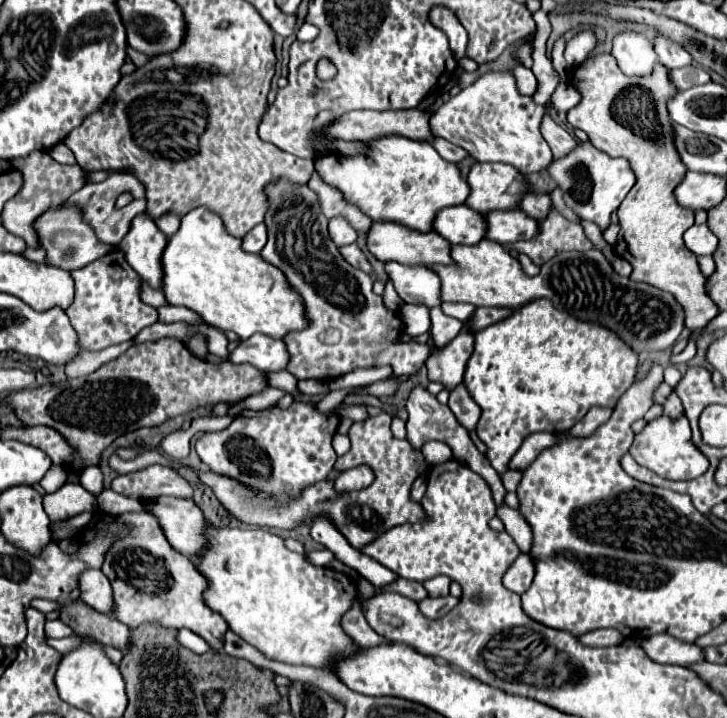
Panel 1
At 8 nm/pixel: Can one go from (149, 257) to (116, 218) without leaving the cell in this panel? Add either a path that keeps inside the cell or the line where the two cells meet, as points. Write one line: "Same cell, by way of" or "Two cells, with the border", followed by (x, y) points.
Two cells, with the border (117, 248), (120, 241), (126, 236), (126, 233), (130, 231), (132, 219), (136, 215), (146, 212)

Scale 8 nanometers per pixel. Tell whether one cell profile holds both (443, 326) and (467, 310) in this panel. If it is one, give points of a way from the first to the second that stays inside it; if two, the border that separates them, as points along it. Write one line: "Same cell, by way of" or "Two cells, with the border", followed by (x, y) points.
Two cells, with the border (440, 306), (441, 310), (444, 312), (444, 315), (447, 315), (448, 317), (453, 317), (454, 319), (458, 319), (459, 321), (462, 321), (464, 323)

